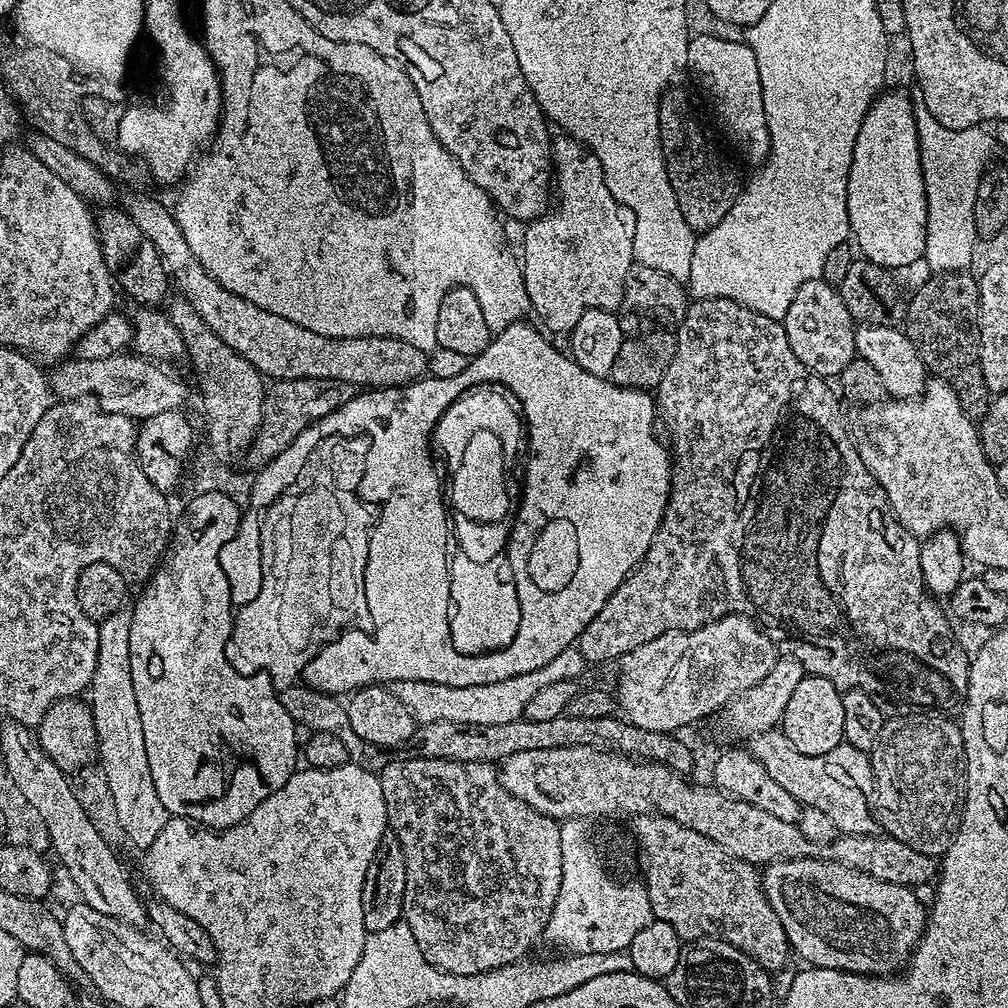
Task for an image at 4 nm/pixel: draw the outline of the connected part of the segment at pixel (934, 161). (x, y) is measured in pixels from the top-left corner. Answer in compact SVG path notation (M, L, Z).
M922 102L915 105L915 110L928 207L926 248L929 260L937 268L959 268L968 262L971 252L973 189L980 185L980 178L989 167L988 155L994 149L994 136L991 131L980 126L942 126L942 122L938 122L938 118L934 118L934 114L930 114Z

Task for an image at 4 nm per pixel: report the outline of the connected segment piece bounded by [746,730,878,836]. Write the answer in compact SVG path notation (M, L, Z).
M782 730L759 732L757 736L751 737L747 744L747 751L766 770L766 774L770 774L770 778L774 778L774 782L778 782L778 786L782 786L782 790L786 790L786 794L794 797L803 807L817 807L818 810L822 810L841 833L849 836L867 836L877 831L876 818L872 815L870 807L872 761L869 753L842 743L834 750L830 750L830 754L814 754L813 756L798 754L798 750L794 750L794 746L790 746L790 738L786 738L786 734Z

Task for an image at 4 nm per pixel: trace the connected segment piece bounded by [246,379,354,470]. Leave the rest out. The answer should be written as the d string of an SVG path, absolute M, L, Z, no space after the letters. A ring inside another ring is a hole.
M276 380L267 389L260 429L246 453L249 466L252 470L263 468L297 440L302 430L350 402L353 395L353 385L340 380Z

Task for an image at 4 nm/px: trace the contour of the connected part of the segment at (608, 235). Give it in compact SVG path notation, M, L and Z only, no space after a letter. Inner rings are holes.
M560 134L553 139L554 153L554 200L544 215L527 225L524 232L524 285L528 295L528 303L533 313L540 315L539 323L547 331L571 333L574 326L586 310L597 308L607 312L619 309L626 290L626 274L632 269L634 257L634 234L636 219L625 204L620 204L614 194L610 194L610 186L604 181L602 162L593 152L585 148L573 136Z

